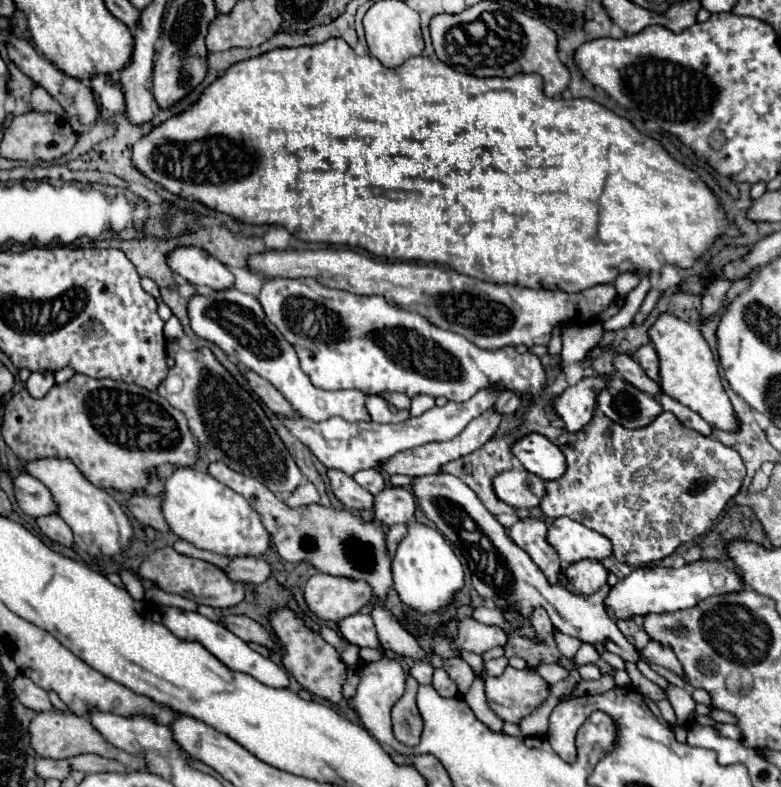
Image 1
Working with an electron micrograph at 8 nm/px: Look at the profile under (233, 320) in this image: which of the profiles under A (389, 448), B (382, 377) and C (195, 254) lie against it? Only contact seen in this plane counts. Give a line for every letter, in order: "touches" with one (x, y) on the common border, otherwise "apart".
A: touches (332, 417)
B: touches (297, 356)
C: touches (221, 289)

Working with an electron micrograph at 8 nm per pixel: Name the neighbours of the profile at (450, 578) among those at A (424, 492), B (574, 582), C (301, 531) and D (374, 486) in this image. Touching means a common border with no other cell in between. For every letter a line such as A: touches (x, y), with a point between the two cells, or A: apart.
A: touches (444, 537)
B: apart
C: touches (391, 572)
D: apart

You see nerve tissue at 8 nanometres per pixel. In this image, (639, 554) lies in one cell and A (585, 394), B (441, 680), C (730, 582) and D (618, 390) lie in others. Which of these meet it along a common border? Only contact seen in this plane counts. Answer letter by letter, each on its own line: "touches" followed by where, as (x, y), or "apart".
A: touches (583, 426)
B: apart
C: touches (644, 565)
D: touches (623, 425)

